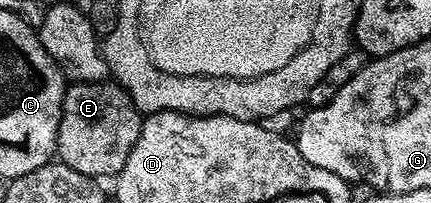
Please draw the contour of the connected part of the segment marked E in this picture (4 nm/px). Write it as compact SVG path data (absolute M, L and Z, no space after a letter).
M108 79L89 83L69 82L64 88L56 134L59 162L97 181L104 181L107 175L115 177L126 165L126 157L130 157L130 149L134 149L138 141L141 122L141 111L119 83Z

